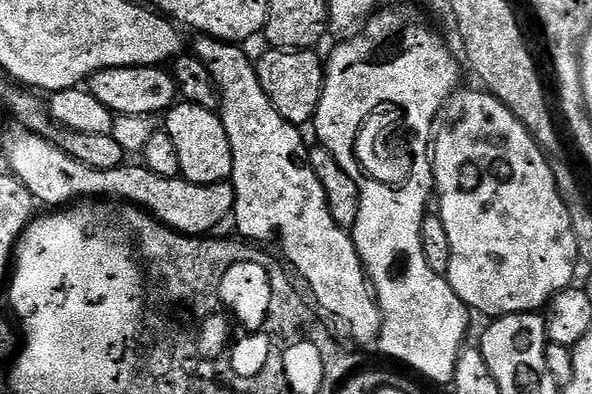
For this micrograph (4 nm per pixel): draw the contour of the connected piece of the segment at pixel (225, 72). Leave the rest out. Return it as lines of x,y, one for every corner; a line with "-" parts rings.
203,34
195,37
197,40
191,41
191,51
196,55
200,61
206,66
206,70
210,70
210,74
214,78
216,87
220,89
220,106
218,109
218,115
222,123
226,134
230,138
230,150
232,151
232,175
230,177
230,183
232,188
236,191
236,197
234,198
234,206
232,207
232,216
234,221
236,220
236,228
241,232
239,235
248,242
260,242
256,240
277,240
280,243
280,248
284,251
282,253
283,259
296,267
296,272
302,279
308,283
308,288
312,291
312,296
329,312
332,316
337,316
342,323
348,327
348,332
357,340
360,344
368,344
377,339
380,334
380,327
383,324
382,314
380,313
380,304
376,301
376,293
372,291
372,284
368,280
368,274
364,271
364,263
362,258
358,254
358,250
354,246
349,229
338,226
338,222
334,222
334,218
330,214
330,206
328,205
328,199
326,198
326,190
322,190
322,182
318,182
318,174
314,174
314,170
310,166
308,161
308,149
309,145
304,144
304,136
299,127
290,122
286,122
286,118
282,118
282,114
278,114
278,110
274,110
274,106
270,102
270,98
266,98
266,90
262,90
262,82
258,82
258,74
256,73
256,65
253,57
247,56
243,52
241,45
236,42
229,42
227,40
216,40
213,36
205,36

